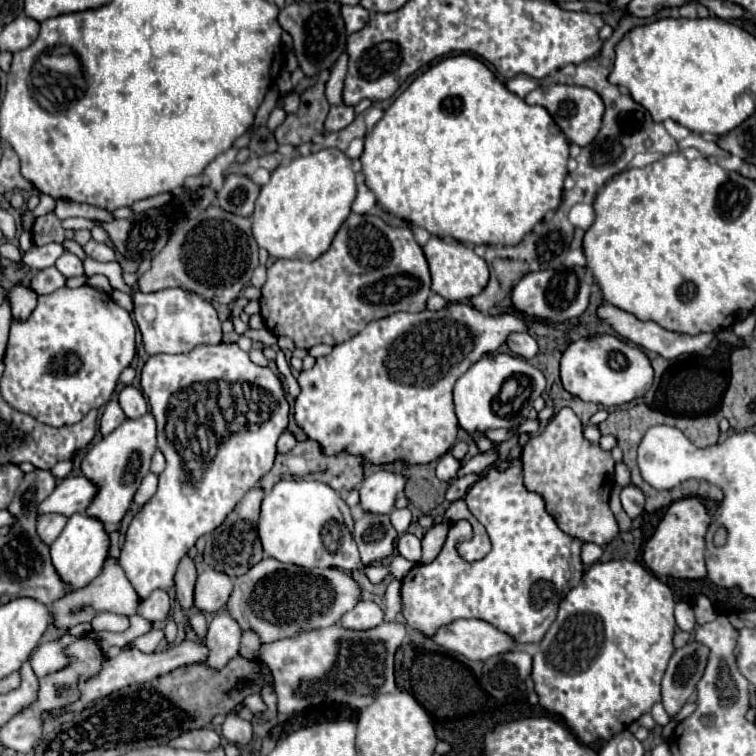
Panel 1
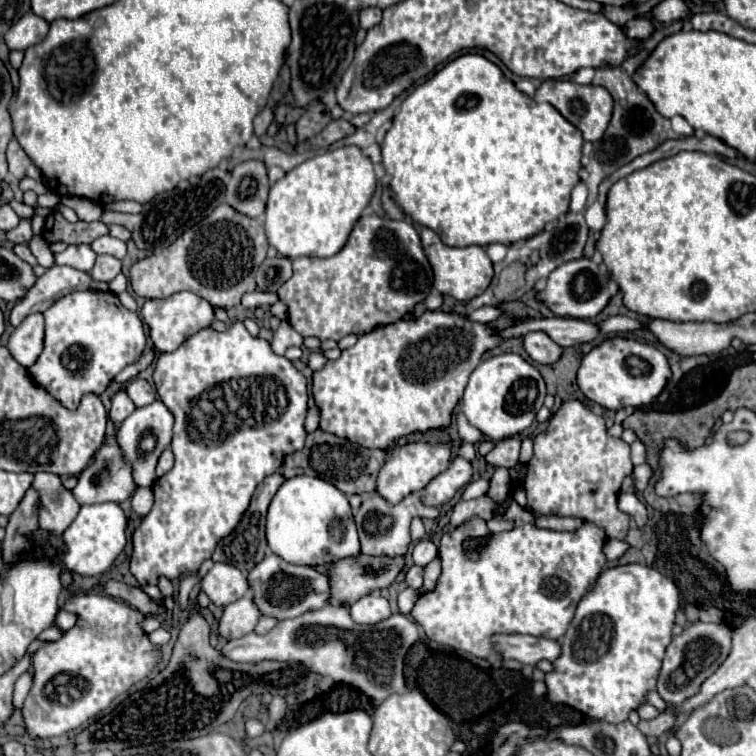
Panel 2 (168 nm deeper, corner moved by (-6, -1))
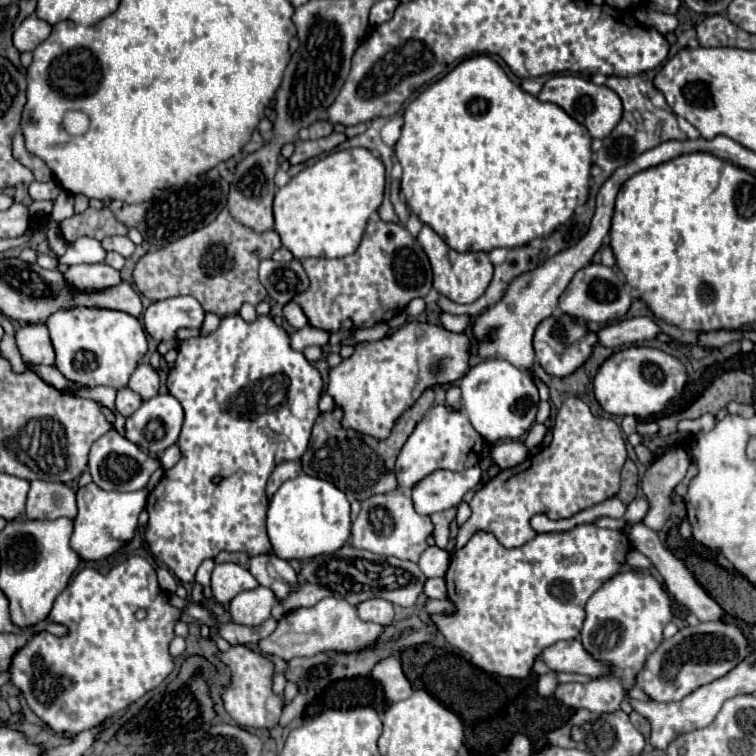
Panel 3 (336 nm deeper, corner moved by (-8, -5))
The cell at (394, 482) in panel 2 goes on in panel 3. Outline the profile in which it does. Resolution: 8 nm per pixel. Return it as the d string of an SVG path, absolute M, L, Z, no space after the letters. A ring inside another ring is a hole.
M434 405L430 407L424 417L414 427L412 435L404 443L400 455L398 455L398 485L404 489L412 489L422 477L430 475L436 469L448 469L448 471L464 471L468 467L474 467L480 461L480 453L484 447L484 437L474 431L464 411L448 407L448 405Z

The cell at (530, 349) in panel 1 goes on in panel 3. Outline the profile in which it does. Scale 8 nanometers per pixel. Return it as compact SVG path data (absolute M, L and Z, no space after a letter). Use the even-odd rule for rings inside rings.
M556 311L554 315L546 317L536 327L536 333L534 333L536 359L540 361L544 371L554 377L566 377L566 375L574 373L578 367L582 367L588 361L588 357L592 355L592 349L596 343L598 343L598 333L588 329L586 321L576 319L562 311Z

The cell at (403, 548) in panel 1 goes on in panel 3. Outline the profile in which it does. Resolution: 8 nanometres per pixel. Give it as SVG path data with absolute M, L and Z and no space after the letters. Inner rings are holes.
M434 545L428 547L426 553L422 553L418 565L426 577L444 577L450 565L450 555Z

